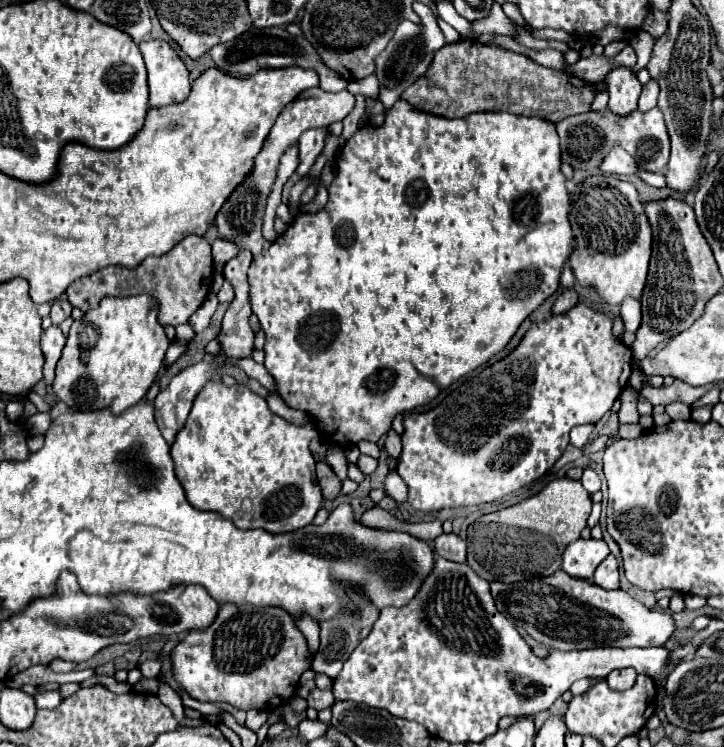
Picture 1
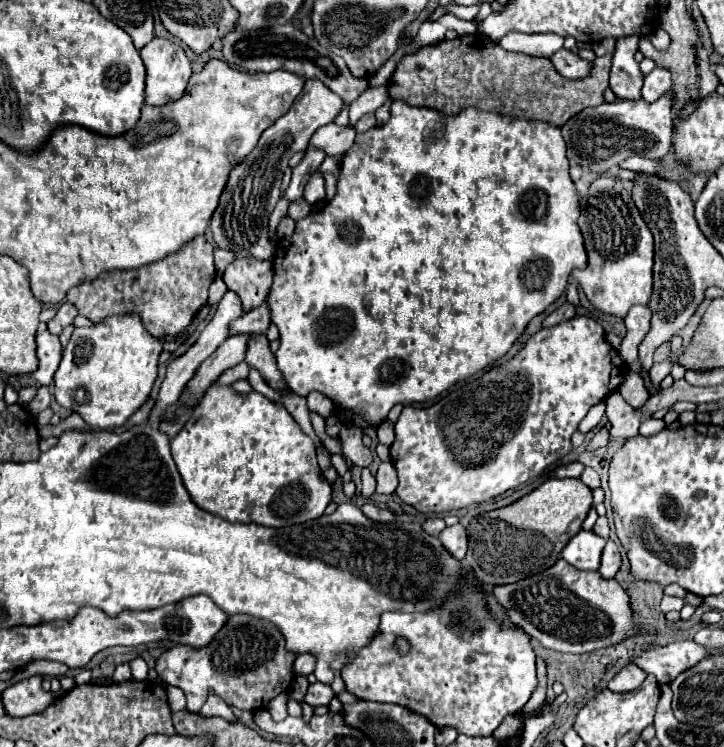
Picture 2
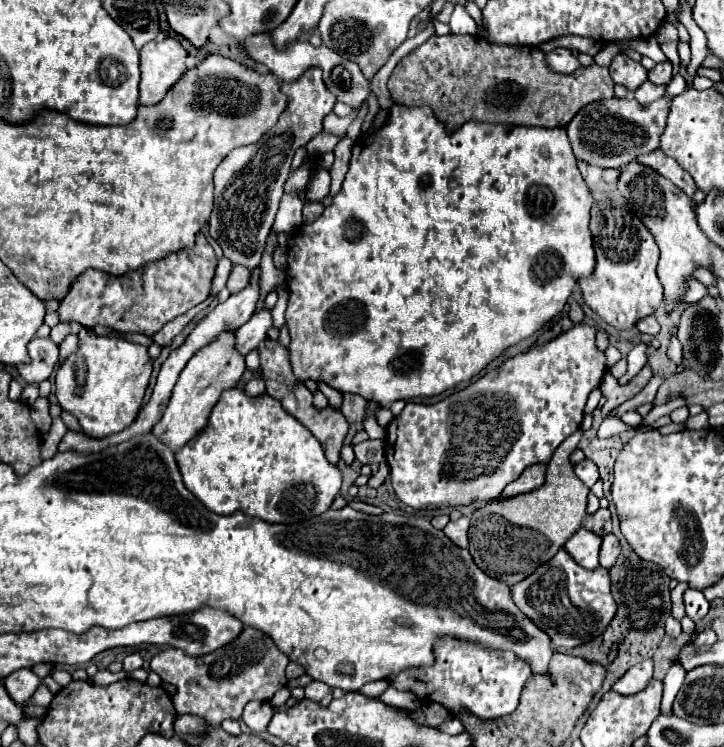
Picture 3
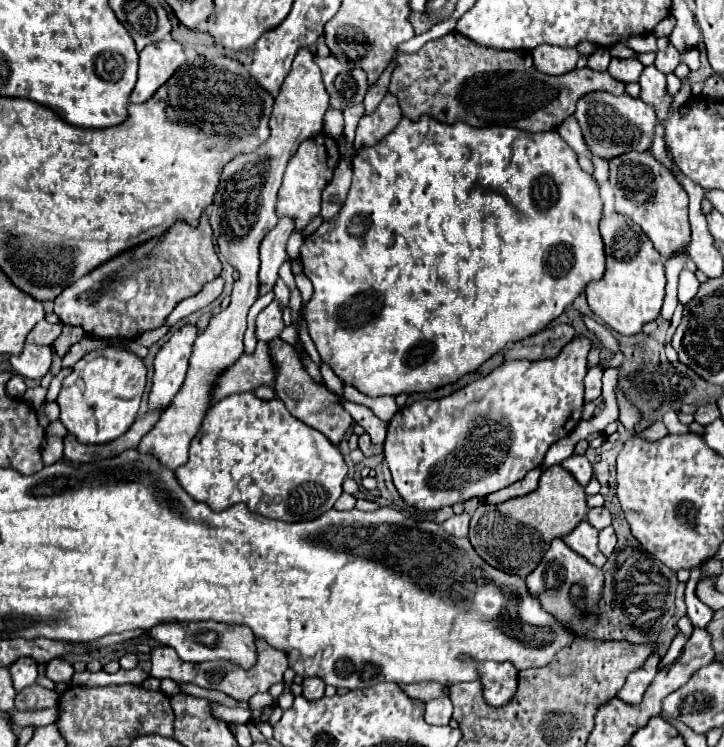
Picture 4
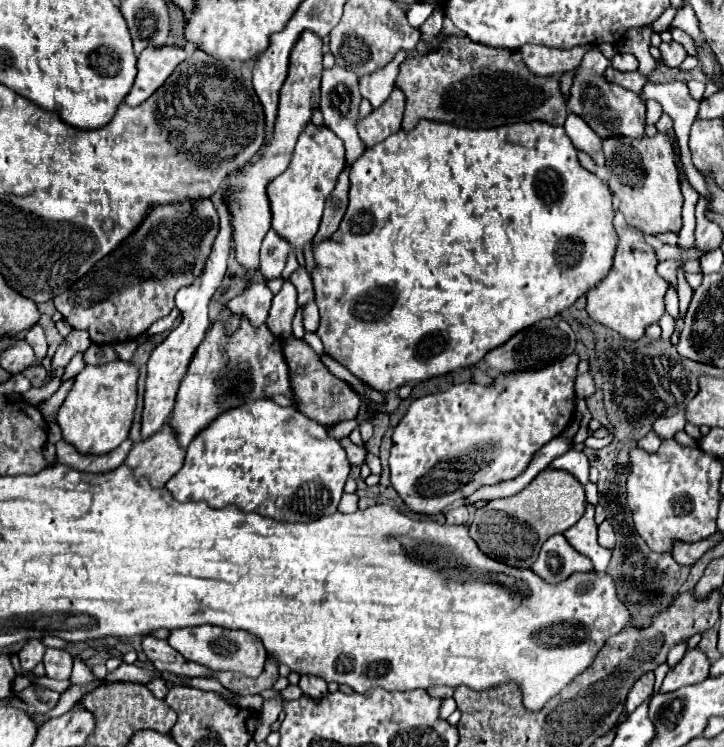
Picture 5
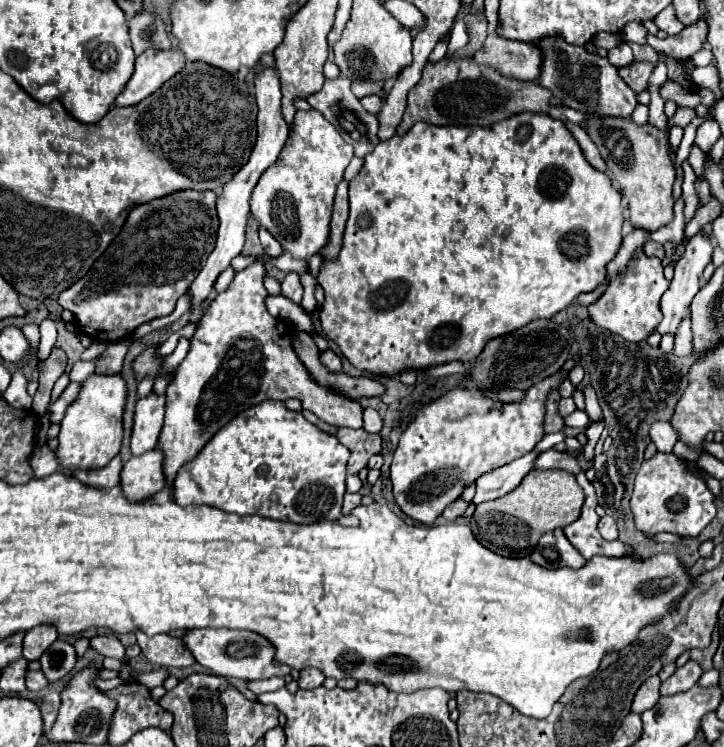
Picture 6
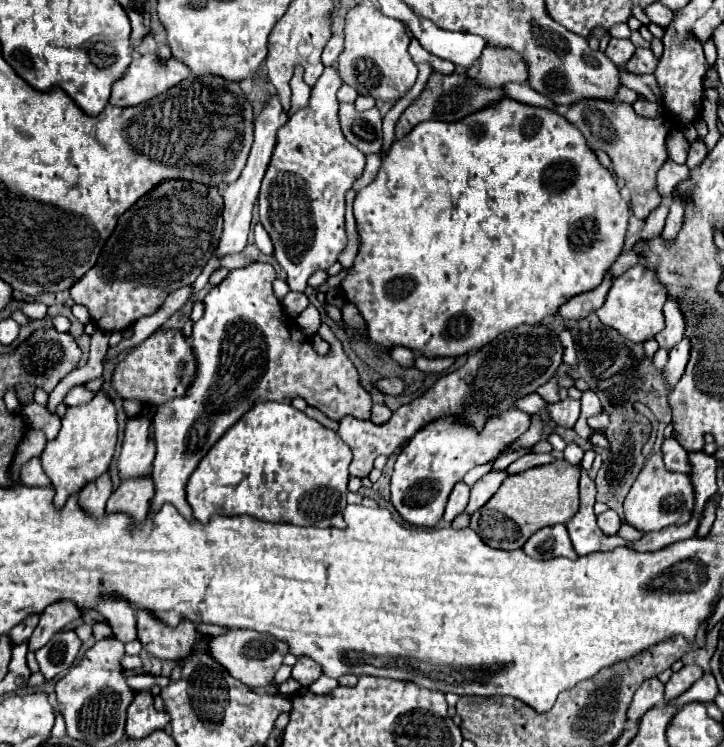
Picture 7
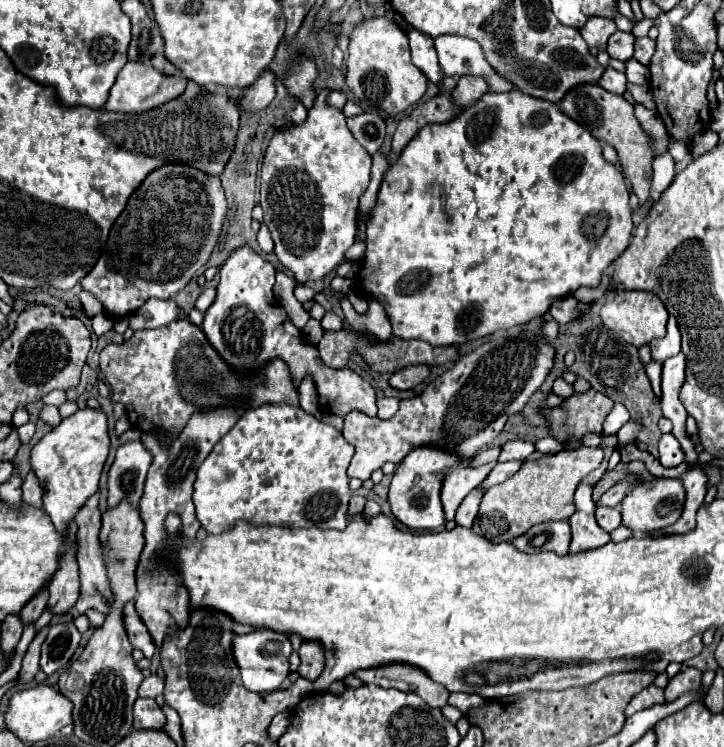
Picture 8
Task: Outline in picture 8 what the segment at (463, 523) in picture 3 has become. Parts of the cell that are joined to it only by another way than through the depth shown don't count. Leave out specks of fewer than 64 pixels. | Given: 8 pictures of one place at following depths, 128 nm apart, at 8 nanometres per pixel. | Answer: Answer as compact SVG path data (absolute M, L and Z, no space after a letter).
M494 462L484 464L480 468L456 466L452 468L452 472L448 472L442 486L442 504L444 504L446 520L454 520L454 514L460 502L464 500L464 496L468 496L472 488L476 488L476 482L484 482L486 476L492 472L492 468L494 468Z

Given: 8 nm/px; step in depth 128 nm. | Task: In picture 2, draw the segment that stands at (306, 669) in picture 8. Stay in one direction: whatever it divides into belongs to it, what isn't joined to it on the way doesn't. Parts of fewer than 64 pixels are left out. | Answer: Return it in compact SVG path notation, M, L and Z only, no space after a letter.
M316 682L316 684L310 684L310 688L308 688L306 696L304 696L304 702L308 706L316 708L316 706L328 706L332 698L334 698L334 690L328 684Z

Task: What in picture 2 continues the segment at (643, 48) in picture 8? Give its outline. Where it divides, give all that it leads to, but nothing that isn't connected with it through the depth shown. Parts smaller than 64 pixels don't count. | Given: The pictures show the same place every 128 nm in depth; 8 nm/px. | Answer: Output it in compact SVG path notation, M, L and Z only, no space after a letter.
M458 36L452 42L442 40L436 46L422 46L416 54L402 58L392 76L394 80L388 82L388 92L392 100L434 108L448 116L460 114L468 106L496 114L512 114L512 108L516 108L516 118L564 126L580 110L604 102L602 94L608 88L610 64L612 54L606 54L594 60L588 78L568 80L556 72L548 58L508 52L484 36L480 40L478 36Z

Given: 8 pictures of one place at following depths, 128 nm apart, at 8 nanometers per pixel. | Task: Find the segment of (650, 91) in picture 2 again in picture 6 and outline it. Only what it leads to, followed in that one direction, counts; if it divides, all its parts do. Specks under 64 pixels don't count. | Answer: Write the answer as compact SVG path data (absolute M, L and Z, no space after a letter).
M700 18L698 24L686 26L680 34L676 36L668 36L664 40L656 38L656 36L648 36L648 44L656 50L656 52L664 52L670 58L676 60L688 60L694 52L698 52L706 42L706 24L704 18Z

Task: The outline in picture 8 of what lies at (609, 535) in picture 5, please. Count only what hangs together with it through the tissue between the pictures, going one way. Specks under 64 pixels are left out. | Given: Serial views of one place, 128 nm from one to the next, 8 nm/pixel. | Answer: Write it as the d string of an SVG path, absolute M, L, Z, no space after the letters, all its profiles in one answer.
M602 506L596 508L596 520L606 532L612 532L614 528L618 528L622 524L618 508L602 508Z

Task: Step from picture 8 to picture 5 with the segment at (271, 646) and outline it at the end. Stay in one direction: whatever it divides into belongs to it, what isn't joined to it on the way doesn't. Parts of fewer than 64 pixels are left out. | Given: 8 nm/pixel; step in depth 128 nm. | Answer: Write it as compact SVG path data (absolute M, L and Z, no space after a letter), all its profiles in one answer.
M212 624L170 630L168 644L190 662L202 664L212 670L230 670L230 672L240 672L244 676L254 676L254 678L260 676L260 672L264 670L264 662L266 662L266 650L260 638L244 630L228 630L228 628L220 628Z

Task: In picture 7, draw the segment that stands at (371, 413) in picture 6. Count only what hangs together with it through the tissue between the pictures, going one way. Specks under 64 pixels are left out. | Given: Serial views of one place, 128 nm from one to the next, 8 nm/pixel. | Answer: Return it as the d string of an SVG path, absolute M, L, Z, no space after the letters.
M374 404L374 406L372 406L372 416L370 416L370 420L372 420L374 424L384 424L390 416L392 416L392 412L390 412L384 404Z

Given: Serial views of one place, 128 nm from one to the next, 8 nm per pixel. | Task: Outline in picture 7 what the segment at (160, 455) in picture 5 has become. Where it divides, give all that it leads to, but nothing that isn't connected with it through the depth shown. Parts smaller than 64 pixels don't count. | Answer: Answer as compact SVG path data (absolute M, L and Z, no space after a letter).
M148 476L142 478L128 478L122 480L120 486L116 488L116 492L108 498L106 504L106 512L124 512L128 516L132 516L136 522L142 522L146 518L146 514L150 512L150 500L154 496L154 482Z

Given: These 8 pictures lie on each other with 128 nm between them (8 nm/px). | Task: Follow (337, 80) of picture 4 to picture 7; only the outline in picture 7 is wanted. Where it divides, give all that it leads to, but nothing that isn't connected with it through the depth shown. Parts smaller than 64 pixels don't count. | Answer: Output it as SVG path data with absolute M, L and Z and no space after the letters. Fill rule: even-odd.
M298 72L298 74L294 74L294 78L292 78L292 108L290 108L288 114L294 114L298 108L306 106L308 100L310 100L310 86L306 86L306 84L302 82L302 76L300 76L300 72ZM340 102L338 120L344 138L364 154L378 154L382 148L382 116L378 108L358 112L354 104Z

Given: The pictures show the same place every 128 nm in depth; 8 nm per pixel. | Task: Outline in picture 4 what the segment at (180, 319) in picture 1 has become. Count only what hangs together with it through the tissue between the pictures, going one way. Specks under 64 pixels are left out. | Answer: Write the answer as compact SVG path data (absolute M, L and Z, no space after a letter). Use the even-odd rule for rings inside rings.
M204 214L196 228L188 224L176 224L156 240L126 250L124 254L88 272L54 300L54 312L62 324L80 326L88 332L88 336L134 340L142 332L164 326L178 302L196 296L206 282L218 276L220 260L212 244L208 214ZM126 278L134 278L138 284L138 292L132 298L122 294L122 288L126 288Z

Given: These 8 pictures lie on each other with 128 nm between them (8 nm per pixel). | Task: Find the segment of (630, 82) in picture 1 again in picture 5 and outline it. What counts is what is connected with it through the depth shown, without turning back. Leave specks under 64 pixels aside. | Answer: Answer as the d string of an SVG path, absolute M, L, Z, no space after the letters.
M616 54L614 58L612 58L612 66L616 68L616 70L620 70L620 72L634 72L634 70L638 70L638 60L632 56L632 54Z

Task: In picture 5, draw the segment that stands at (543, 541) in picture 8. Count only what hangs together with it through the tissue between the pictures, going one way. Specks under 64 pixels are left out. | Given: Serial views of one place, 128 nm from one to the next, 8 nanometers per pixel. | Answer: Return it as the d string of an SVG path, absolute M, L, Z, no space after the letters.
M554 534L544 542L538 560L532 564L532 572L548 584L558 584L574 572L594 572L592 562L576 552L562 534Z

